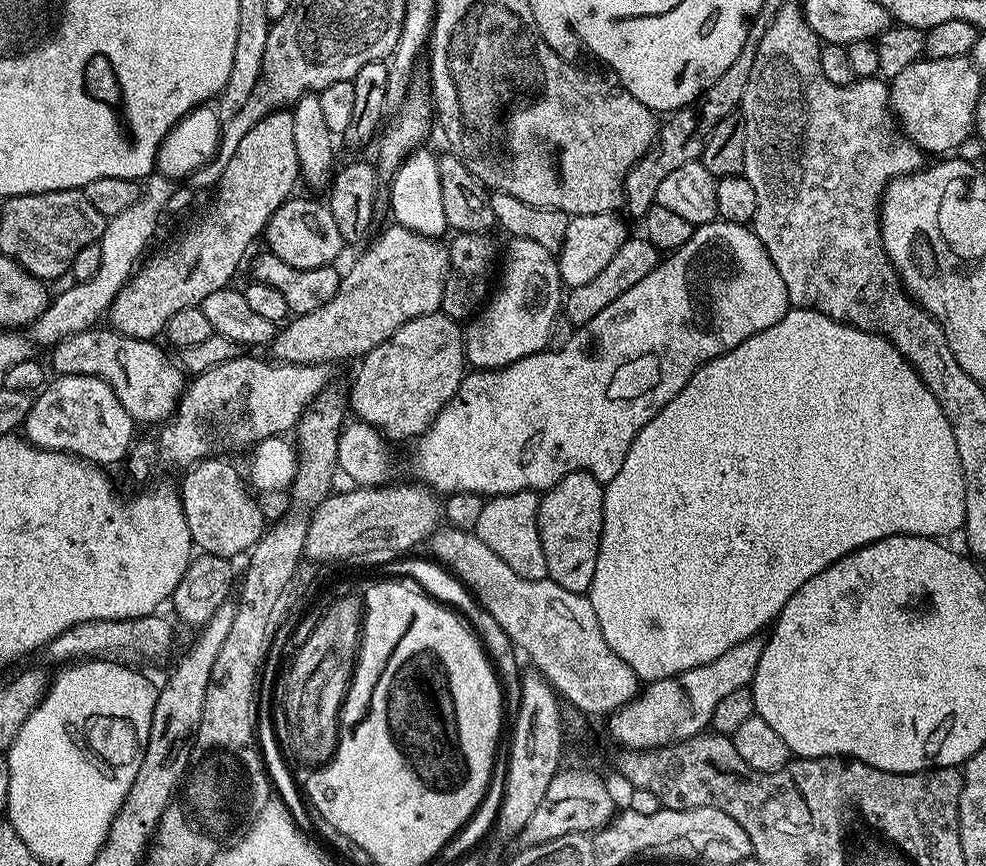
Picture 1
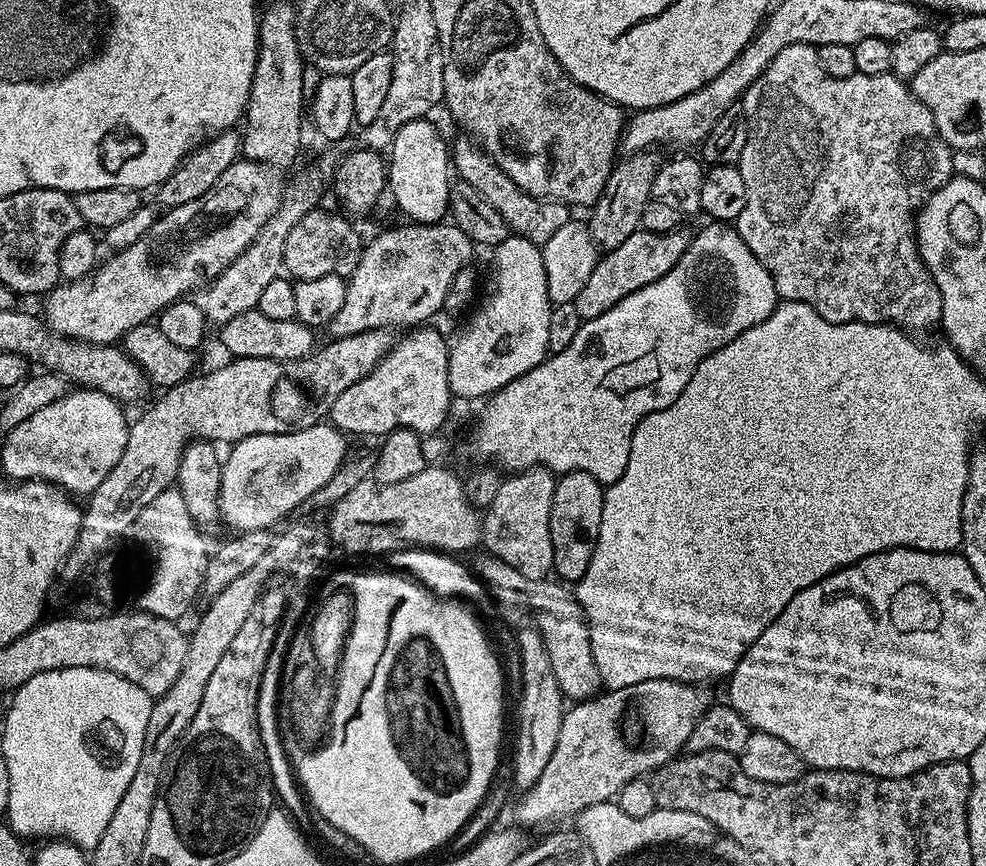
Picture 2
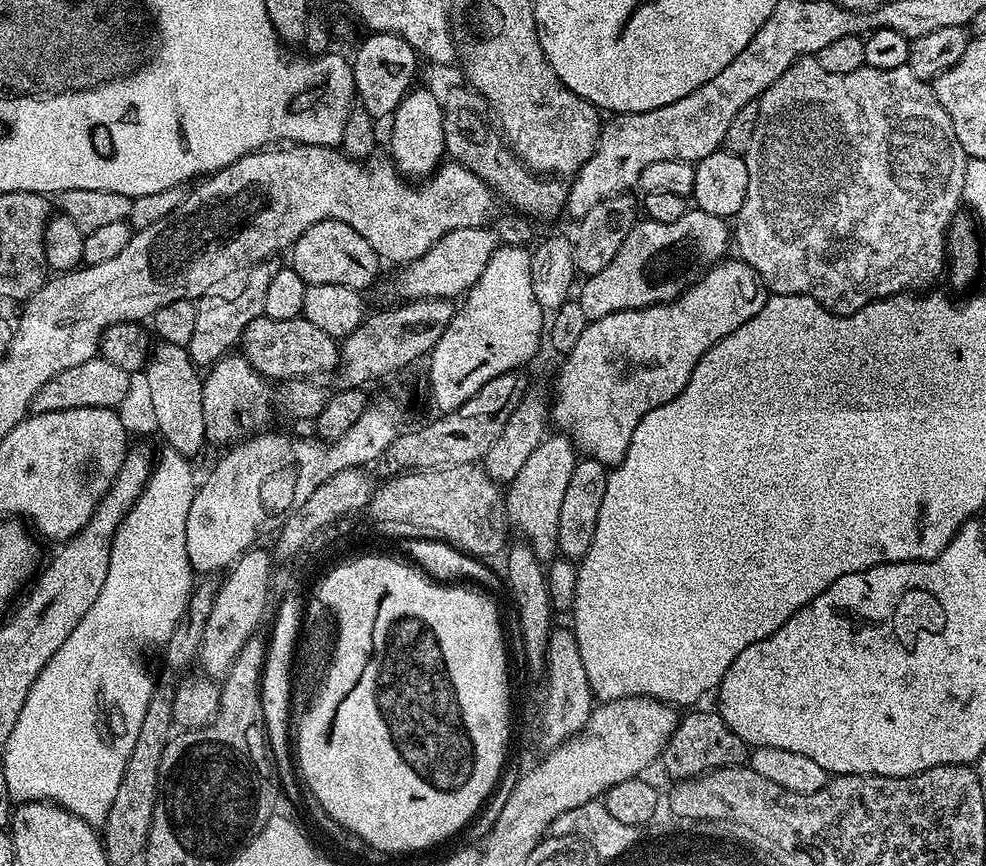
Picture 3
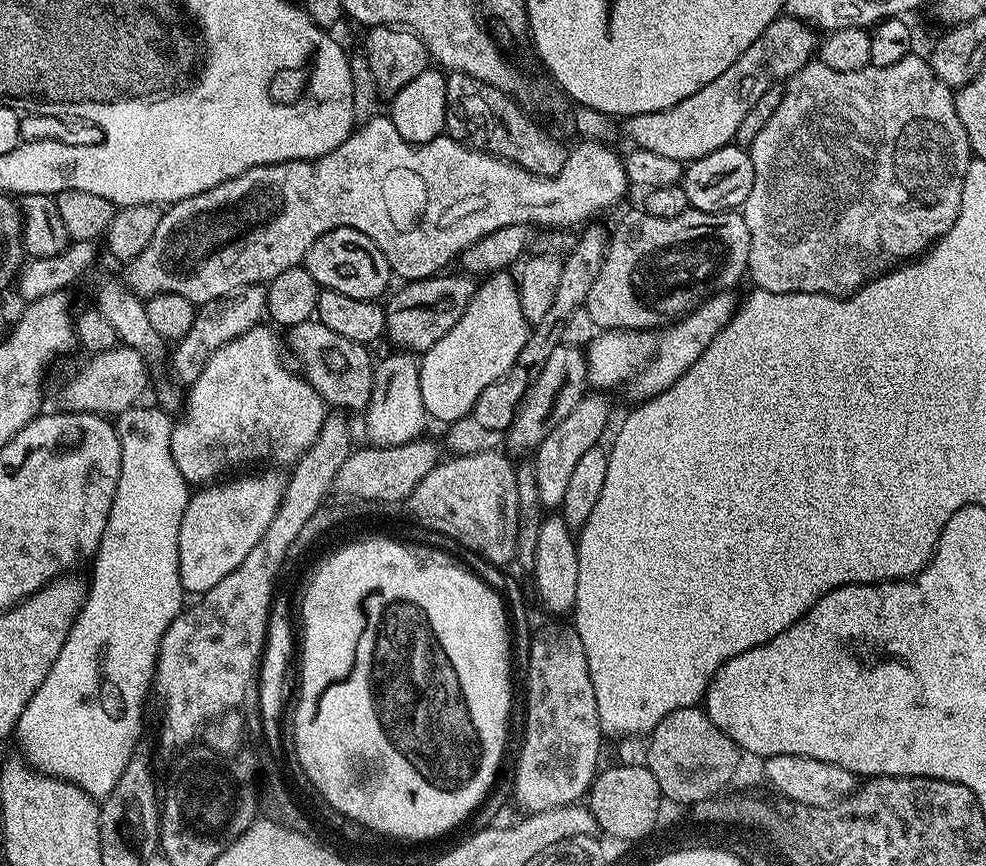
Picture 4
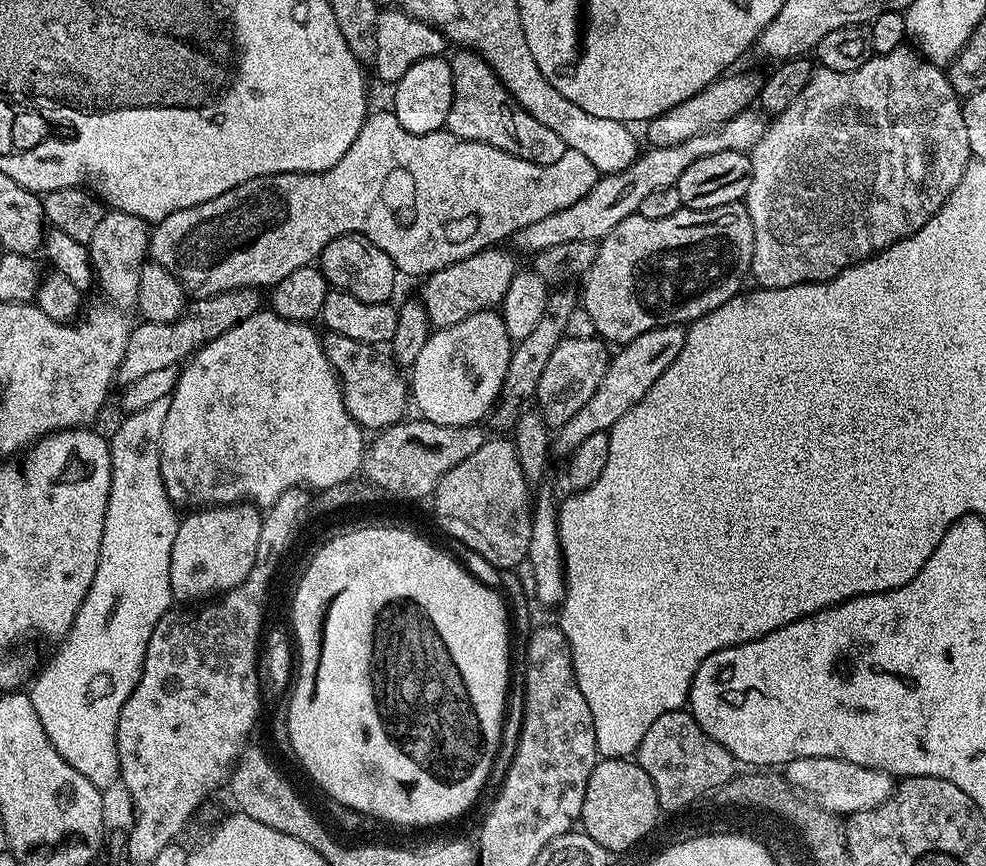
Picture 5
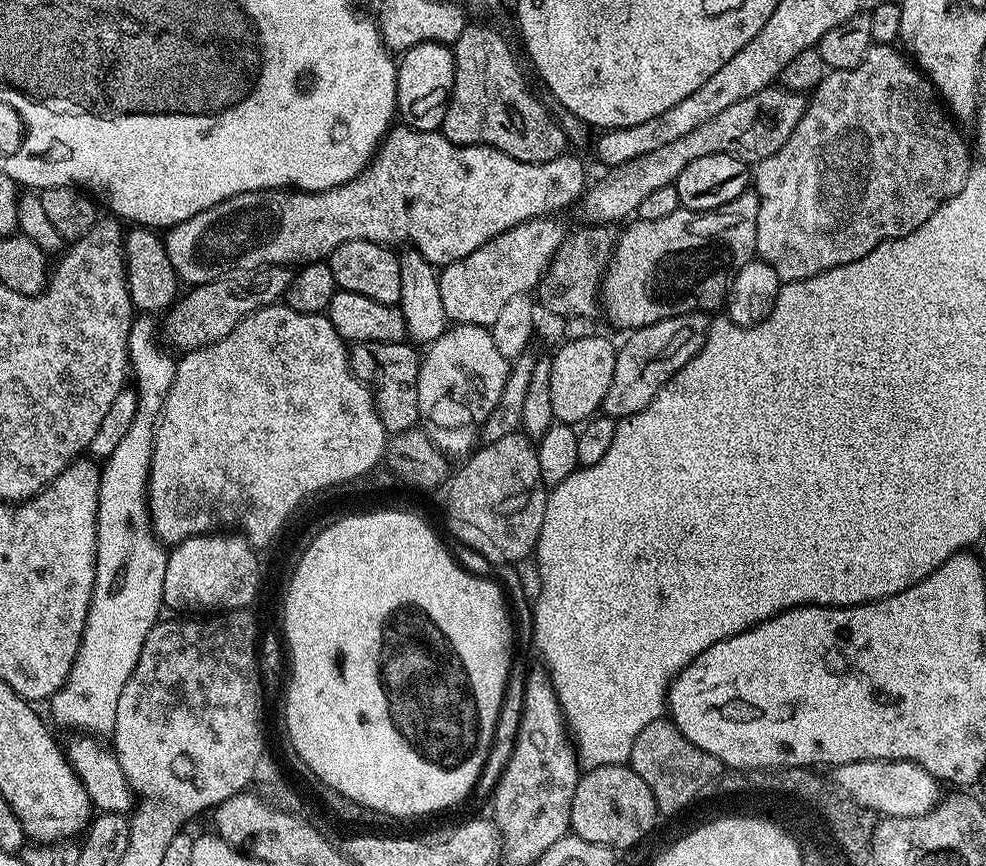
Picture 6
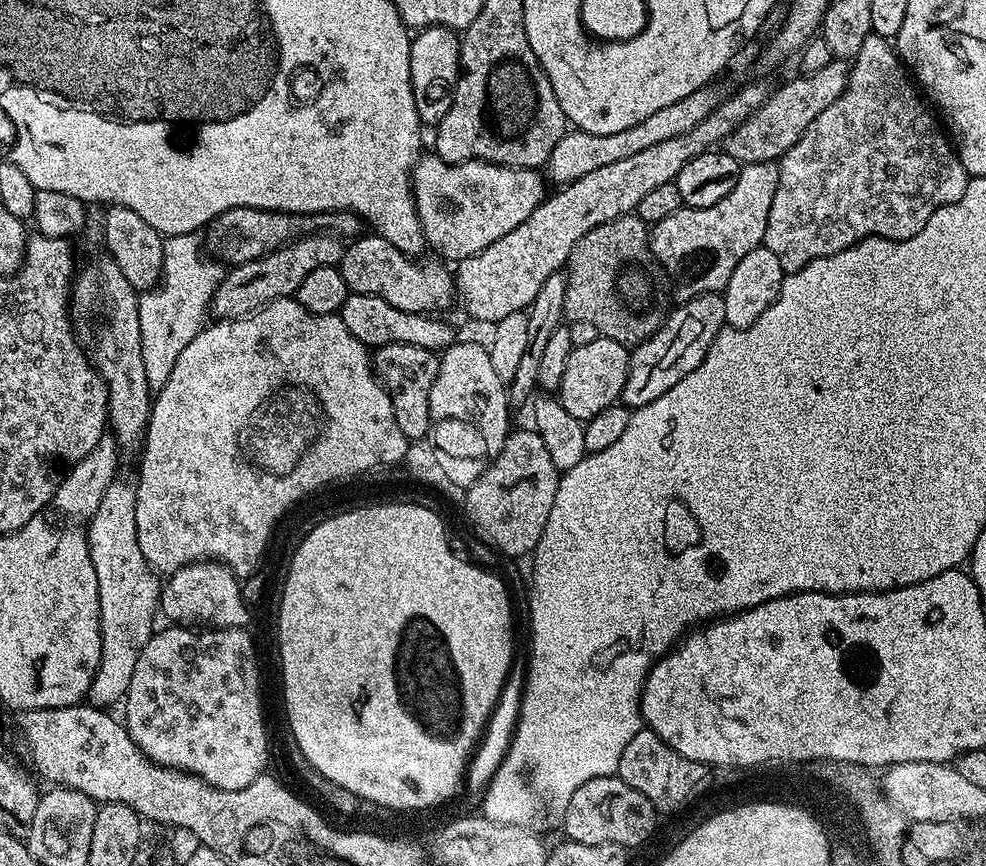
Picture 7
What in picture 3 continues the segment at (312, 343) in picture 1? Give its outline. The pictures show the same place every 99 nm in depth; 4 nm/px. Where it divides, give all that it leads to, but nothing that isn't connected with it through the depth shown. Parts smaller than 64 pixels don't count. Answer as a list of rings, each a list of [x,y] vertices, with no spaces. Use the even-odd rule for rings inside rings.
[[[491,227],[450,230],[450,234],[438,238],[422,258],[410,261],[397,271],[400,272],[396,276],[396,292],[400,295],[397,297],[401,301],[426,298],[455,301],[468,293],[478,278],[482,278],[482,270],[486,270],[486,262],[490,262],[497,247],[496,233]]]

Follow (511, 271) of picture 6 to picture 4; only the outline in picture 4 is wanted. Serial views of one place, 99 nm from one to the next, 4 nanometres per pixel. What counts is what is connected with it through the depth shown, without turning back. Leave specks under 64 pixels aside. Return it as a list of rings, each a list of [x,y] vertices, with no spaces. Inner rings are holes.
[[[437,274],[427,276],[425,280],[407,281],[396,293],[393,291],[387,297],[388,304],[384,309],[384,331],[387,339],[392,339],[393,345],[407,350],[413,354],[427,352],[458,318],[468,309],[468,303],[476,293],[478,284],[471,275],[459,274],[460,276],[448,276],[449,274]],[[393,295],[393,296],[392,296]],[[392,296],[392,297],[391,297]]]

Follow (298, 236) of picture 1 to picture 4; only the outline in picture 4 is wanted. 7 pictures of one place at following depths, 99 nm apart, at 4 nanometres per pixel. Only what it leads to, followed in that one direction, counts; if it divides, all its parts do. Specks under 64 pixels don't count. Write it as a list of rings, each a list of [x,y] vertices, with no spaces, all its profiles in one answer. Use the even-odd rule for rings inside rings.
[[[335,228],[322,234],[322,238],[318,238],[318,242],[314,242],[314,246],[310,246],[304,255],[302,266],[310,270],[314,282],[318,282],[321,289],[359,300],[379,301],[389,291],[388,279],[394,276],[382,250],[378,250],[366,234],[353,228]]]

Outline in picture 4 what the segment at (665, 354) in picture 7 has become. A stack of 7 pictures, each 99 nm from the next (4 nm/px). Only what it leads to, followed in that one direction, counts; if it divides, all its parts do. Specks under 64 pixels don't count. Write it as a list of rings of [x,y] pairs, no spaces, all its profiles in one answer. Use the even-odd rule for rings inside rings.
[[[585,394],[578,406],[574,406],[574,410],[570,410],[570,414],[566,414],[566,418],[562,418],[562,422],[558,422],[550,434],[546,434],[546,438],[534,450],[538,498],[545,509],[559,509],[562,498],[566,498],[566,485],[570,482],[575,464],[581,460],[582,454],[586,454],[586,450],[601,443],[600,439],[608,428],[608,400],[604,396],[607,395]]]

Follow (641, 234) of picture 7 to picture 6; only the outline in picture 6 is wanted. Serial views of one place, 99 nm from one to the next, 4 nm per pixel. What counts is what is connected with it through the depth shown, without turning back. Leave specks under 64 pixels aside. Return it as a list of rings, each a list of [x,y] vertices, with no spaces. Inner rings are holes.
[[[588,224],[583,227],[565,235],[562,246],[558,246],[538,285],[545,310],[553,312],[559,318],[597,315],[600,284],[604,280],[604,271],[612,260],[612,252],[616,249],[618,232],[612,224]]]

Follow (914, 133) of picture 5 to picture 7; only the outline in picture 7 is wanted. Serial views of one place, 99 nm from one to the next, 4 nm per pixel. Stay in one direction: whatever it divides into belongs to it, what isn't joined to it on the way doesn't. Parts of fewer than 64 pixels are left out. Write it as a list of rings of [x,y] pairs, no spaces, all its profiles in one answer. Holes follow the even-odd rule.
[[[873,34],[866,38],[866,42],[862,42],[862,50],[858,50],[855,60],[851,61],[846,90],[842,90],[842,94],[834,98],[834,102],[830,102],[830,106],[826,106],[826,110],[822,110],[822,114],[818,114],[818,118],[810,122],[810,126],[806,126],[802,138],[798,138],[798,142],[794,142],[794,146],[790,146],[790,150],[786,150],[786,154],[780,157],[778,190],[774,190],[774,203],[770,205],[770,218],[766,222],[763,245],[779,259],[785,274],[791,274],[802,270],[818,258],[838,254],[871,236],[881,236],[887,240],[914,238],[914,234],[918,234],[918,230],[922,230],[922,226],[930,222],[930,214],[942,210],[942,206],[950,206],[958,202],[958,198],[966,194],[969,179],[968,172],[956,157],[951,139],[942,131],[941,121],[937,119],[933,109],[926,103],[925,97],[918,91],[913,77],[902,63],[895,47],[885,37]]]

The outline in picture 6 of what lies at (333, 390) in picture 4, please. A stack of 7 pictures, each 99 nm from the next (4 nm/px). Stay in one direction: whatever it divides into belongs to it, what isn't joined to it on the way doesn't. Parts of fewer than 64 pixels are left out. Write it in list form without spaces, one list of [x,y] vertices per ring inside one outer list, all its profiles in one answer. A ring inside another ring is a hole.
[[[366,342],[365,344],[351,345],[348,360],[352,363],[352,372],[372,393],[372,401],[376,404],[376,413],[380,415],[380,420],[384,423],[384,431],[389,434],[411,432],[417,427],[420,420],[420,411],[418,410],[418,374],[420,373],[421,359],[421,353],[408,342],[398,344]]]

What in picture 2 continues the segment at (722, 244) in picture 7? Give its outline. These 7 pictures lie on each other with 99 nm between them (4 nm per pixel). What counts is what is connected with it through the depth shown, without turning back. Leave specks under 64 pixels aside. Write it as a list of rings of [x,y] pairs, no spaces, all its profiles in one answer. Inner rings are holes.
[[[683,227],[675,228],[674,231],[666,234],[654,234],[641,230],[630,234],[630,238],[626,238],[626,242],[622,242],[622,246],[607,249],[597,259],[590,278],[586,278],[586,286],[582,286],[582,290],[578,290],[576,295],[574,303],[581,321],[593,320],[598,318],[598,314],[606,314],[606,310],[610,310],[610,306],[618,306],[618,302],[622,302],[622,298],[626,298],[626,294],[634,294],[634,290],[642,290],[642,286],[650,286],[650,282],[658,282],[658,278],[662,278],[678,262],[678,258],[682,258],[682,254],[686,254],[690,236],[684,231]]]

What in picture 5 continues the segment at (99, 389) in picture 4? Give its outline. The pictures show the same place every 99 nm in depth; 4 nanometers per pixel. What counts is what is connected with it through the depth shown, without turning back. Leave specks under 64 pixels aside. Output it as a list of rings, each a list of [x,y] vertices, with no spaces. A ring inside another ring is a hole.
[[[235,288],[229,292],[220,292],[217,296],[202,296],[193,299],[187,305],[183,316],[174,322],[140,322],[132,330],[128,339],[126,354],[122,354],[120,368],[116,371],[116,379],[121,385],[138,382],[146,374],[154,370],[166,370],[183,365],[185,361],[196,355],[203,344],[226,334],[238,322],[250,318],[261,311],[259,288]]]

